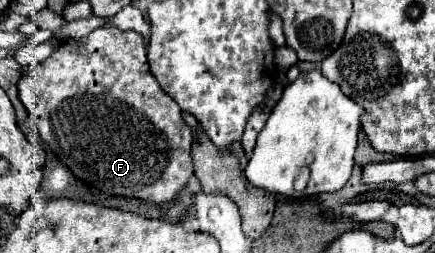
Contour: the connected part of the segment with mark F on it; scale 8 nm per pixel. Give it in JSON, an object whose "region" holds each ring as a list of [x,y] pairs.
{"region":[[[104,24],[100,28],[96,28],[92,34],[78,38],[78,40],[66,40],[62,42],[44,62],[36,64],[34,68],[30,68],[18,82],[18,96],[24,102],[26,110],[28,110],[28,120],[34,124],[38,136],[50,146],[50,150],[64,162],[64,166],[82,182],[108,192],[112,196],[124,196],[124,198],[138,198],[138,200],[150,200],[154,204],[170,204],[178,198],[180,190],[186,186],[186,182],[190,180],[190,176],[194,174],[194,164],[190,158],[190,150],[192,150],[192,130],[188,128],[188,124],[182,118],[182,110],[180,106],[166,94],[162,92],[162,88],[158,86],[156,78],[152,78],[152,74],[148,74],[148,66],[146,66],[146,46],[144,46],[144,38],[134,32],[134,30],[120,30],[112,24]]]}

